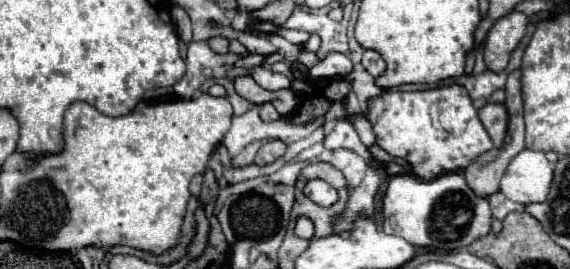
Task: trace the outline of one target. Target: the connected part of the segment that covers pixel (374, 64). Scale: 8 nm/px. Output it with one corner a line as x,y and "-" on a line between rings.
364,50
362,66
364,66
364,68
366,68
366,72
368,72
368,74
372,74
374,78
376,78
376,76
380,76
380,74
384,74
384,70
386,70
386,64
384,64
382,56
380,56
378,52
374,52
374,50

